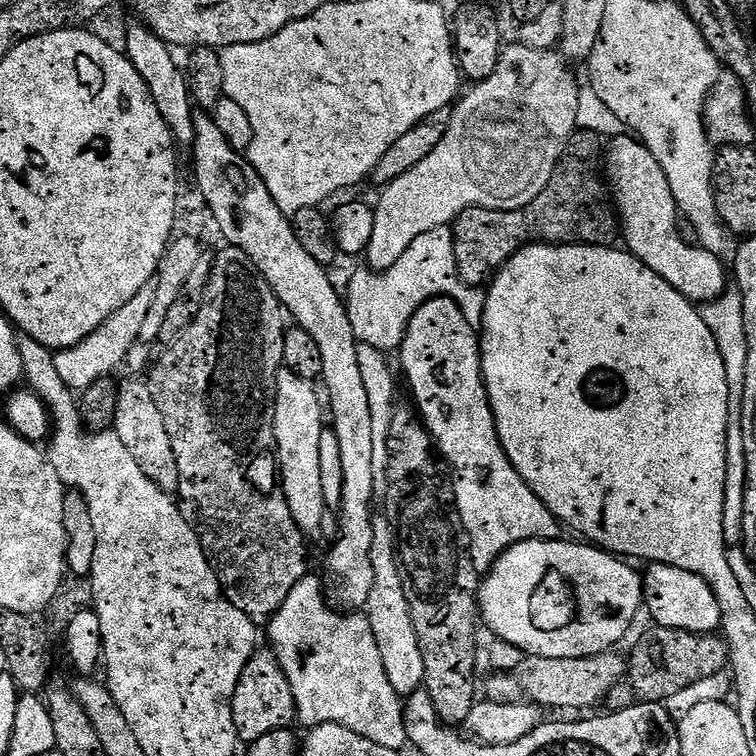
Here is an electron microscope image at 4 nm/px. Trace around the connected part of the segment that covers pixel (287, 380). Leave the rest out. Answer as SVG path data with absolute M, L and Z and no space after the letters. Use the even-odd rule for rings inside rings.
M287 370L280 371L276 379L278 475L284 486L290 514L294 514L294 522L305 534L318 531L326 515L318 462L318 446L322 446L322 434L326 430L326 412L316 387L313 381L298 378L298 374Z

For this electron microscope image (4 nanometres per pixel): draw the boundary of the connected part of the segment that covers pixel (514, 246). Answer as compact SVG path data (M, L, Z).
M573 132L546 190L530 206L509 212L471 208L451 225L456 275L471 288L483 289L517 250L530 244L615 245L622 225L609 196L602 175L602 140L600 144L592 132Z

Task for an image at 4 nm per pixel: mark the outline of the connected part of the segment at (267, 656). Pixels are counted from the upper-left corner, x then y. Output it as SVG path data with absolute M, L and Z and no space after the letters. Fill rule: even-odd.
M257 647L250 662L246 662L242 678L238 678L238 686L234 690L232 717L236 739L245 745L262 738L262 734L270 734L270 730L292 728L297 723L294 690L290 690L290 682L271 647Z

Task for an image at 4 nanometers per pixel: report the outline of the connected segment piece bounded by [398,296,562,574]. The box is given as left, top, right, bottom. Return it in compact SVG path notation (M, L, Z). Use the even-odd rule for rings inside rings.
M439 296L410 318L398 356L416 399L414 407L446 464L448 459L454 507L468 537L474 566L486 574L510 546L523 540L557 539L562 525L526 486L500 441L484 381L480 342L477 329L466 322L460 307L450 298Z

